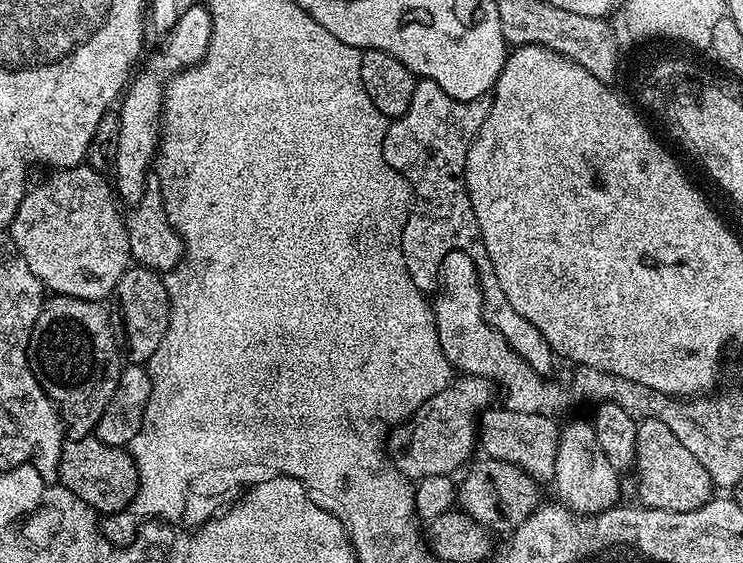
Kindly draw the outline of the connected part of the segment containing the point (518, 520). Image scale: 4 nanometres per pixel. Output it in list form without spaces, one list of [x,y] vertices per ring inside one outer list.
[[[488,457],[478,460],[467,467],[462,482],[459,481],[457,485],[457,503],[461,511],[474,518],[484,528],[498,534],[508,534],[522,524],[540,504],[539,483],[512,463]]]

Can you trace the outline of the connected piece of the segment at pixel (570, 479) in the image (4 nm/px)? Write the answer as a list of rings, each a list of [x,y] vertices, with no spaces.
[[[587,419],[572,420],[560,428],[558,454],[554,462],[551,483],[556,484],[559,503],[579,514],[595,514],[618,504],[620,496],[621,473],[610,466],[602,445],[594,435]]]

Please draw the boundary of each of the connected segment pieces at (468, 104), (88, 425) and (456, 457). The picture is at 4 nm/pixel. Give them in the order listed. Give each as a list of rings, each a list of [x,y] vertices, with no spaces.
[[[417,79],[414,86],[414,98],[406,114],[395,117],[389,123],[384,135],[384,157],[394,170],[398,170],[412,188],[414,197],[412,208],[408,211],[408,221],[402,230],[402,258],[406,258],[406,270],[414,278],[414,286],[425,294],[437,291],[440,269],[446,254],[465,252],[470,254],[474,266],[480,275],[480,289],[484,295],[484,316],[488,325],[506,342],[523,360],[541,374],[551,373],[554,353],[550,342],[542,338],[538,326],[526,322],[502,294],[498,286],[498,274],[486,254],[486,246],[480,237],[480,227],[474,218],[472,203],[468,197],[468,187],[464,171],[466,158],[482,122],[486,122],[492,105],[488,96],[479,96],[476,100],[450,98],[438,82]]]
[[[72,296],[49,297],[39,312],[28,340],[28,365],[35,380],[56,405],[65,427],[65,437],[81,440],[91,435],[120,384],[122,357],[113,334],[111,313],[99,301],[74,299]]]
[[[457,375],[442,391],[434,394],[434,398],[422,402],[422,406],[414,410],[406,423],[397,424],[389,431],[386,451],[392,464],[413,482],[420,481],[424,476],[447,476],[455,473],[455,468],[463,469],[473,459],[472,448],[474,452],[478,444],[478,417],[493,403],[492,392],[494,396],[491,380],[481,376]]]

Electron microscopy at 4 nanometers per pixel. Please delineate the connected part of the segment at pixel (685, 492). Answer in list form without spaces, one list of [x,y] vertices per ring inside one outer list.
[[[658,418],[639,421],[636,425],[636,458],[634,461],[634,473],[636,472],[636,492],[640,495],[639,503],[646,507],[661,508],[670,511],[692,511],[702,507],[714,496],[714,485],[712,476],[706,474],[706,466],[674,438],[672,431],[663,422],[658,422]]]

